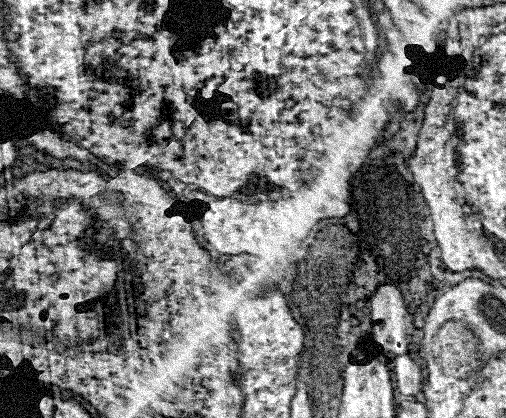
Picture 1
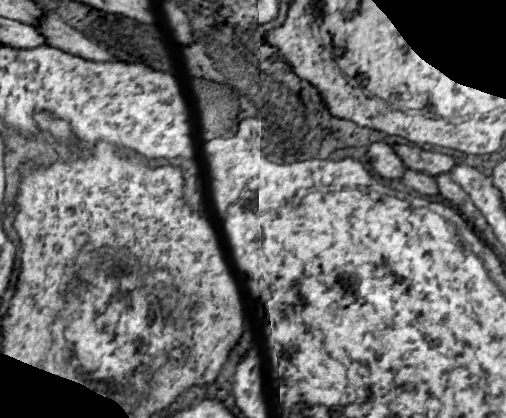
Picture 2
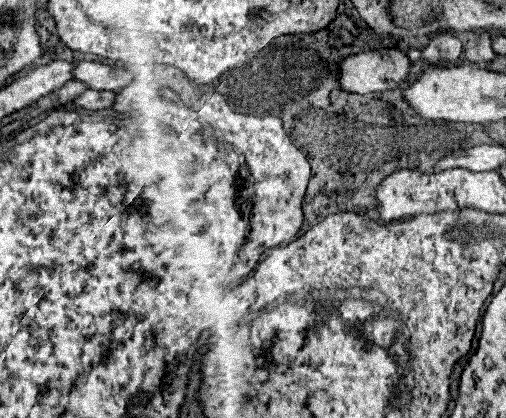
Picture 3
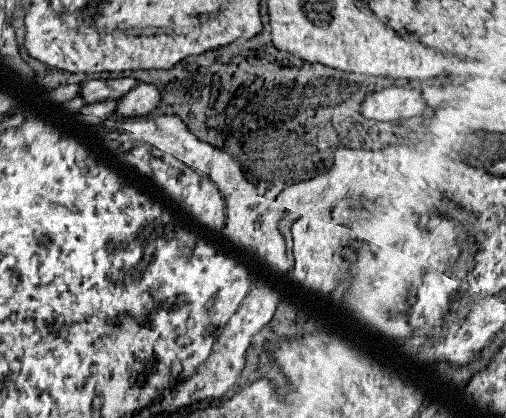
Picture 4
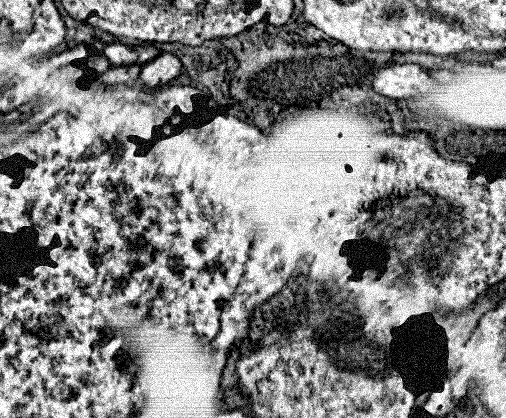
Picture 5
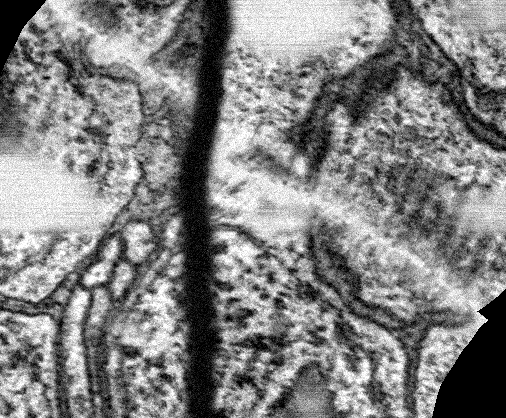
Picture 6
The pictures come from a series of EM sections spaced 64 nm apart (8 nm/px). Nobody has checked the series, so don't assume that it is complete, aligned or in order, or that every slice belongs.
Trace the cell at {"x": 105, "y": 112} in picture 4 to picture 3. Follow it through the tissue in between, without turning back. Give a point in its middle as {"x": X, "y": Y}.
{"x": 91, "y": 100}

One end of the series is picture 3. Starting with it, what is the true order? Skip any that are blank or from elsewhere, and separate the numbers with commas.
3, 1, 2, 6, 5, 4

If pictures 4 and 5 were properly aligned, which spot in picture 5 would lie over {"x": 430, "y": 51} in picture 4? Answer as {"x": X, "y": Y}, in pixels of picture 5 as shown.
{"x": 450, "y": 30}

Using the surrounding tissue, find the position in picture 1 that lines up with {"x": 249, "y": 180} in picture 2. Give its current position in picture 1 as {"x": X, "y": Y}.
{"x": 280, "y": 199}

